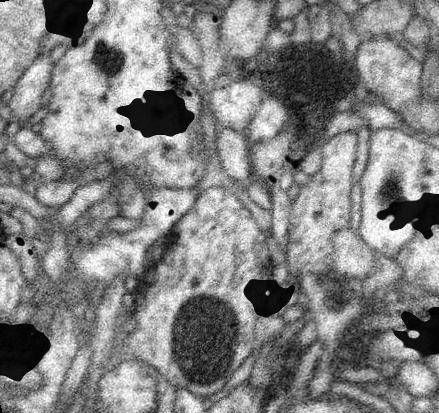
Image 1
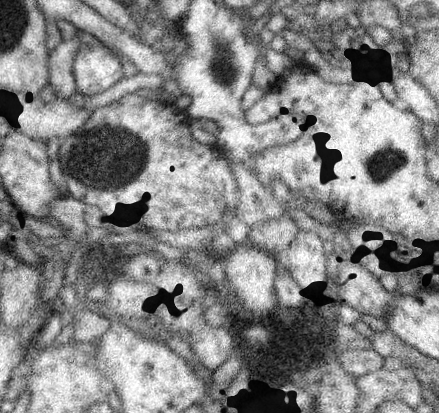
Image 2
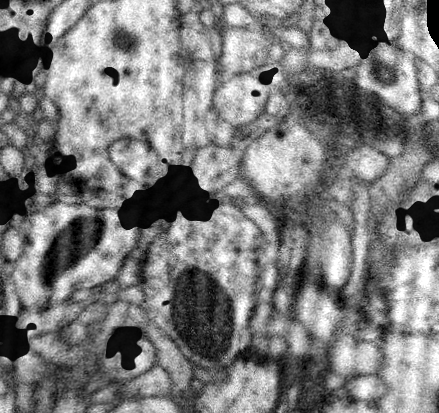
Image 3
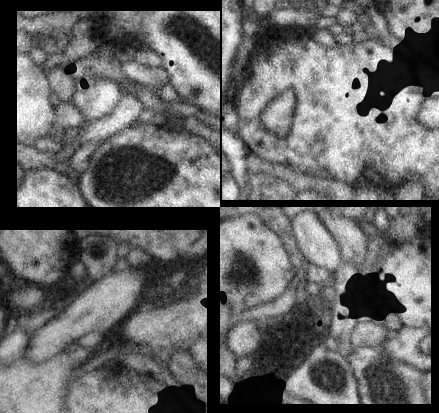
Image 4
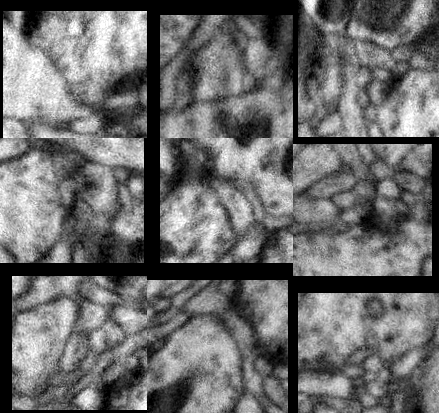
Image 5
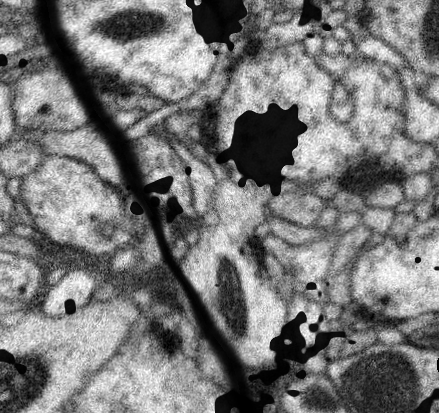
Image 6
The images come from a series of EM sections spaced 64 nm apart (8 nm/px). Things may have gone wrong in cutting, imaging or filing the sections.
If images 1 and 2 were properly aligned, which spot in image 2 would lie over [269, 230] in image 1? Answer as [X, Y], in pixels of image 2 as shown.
[184, 239]

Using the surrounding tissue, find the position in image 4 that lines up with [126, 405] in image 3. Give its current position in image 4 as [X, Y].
[41, 86]

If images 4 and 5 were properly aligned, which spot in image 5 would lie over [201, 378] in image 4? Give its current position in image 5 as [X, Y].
[209, 61]

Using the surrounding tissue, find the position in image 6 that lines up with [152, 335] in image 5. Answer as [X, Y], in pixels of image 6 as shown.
[125, 97]

